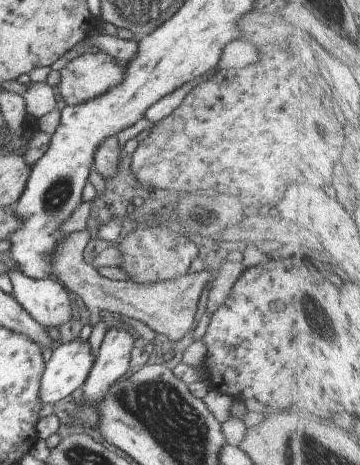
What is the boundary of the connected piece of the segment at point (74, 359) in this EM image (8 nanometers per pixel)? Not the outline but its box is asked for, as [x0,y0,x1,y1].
[37,339,94,405]

